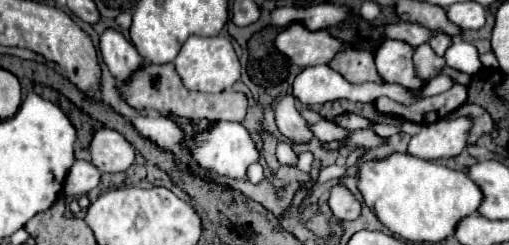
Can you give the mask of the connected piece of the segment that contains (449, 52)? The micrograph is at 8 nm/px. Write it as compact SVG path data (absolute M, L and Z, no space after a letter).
M463 38L453 40L453 44L445 50L445 60L447 60L447 66L451 66L459 72L465 72L469 76L483 70L483 64L479 62L477 48L471 46L469 42L465 42Z

